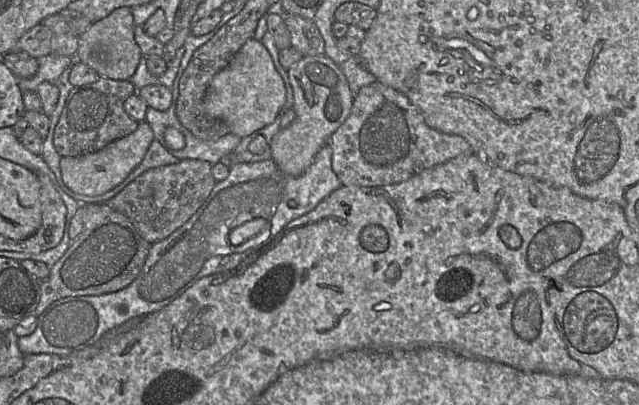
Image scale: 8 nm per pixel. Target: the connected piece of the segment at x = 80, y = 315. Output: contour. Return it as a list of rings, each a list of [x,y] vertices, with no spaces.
[[[324,145],[313,163],[300,176],[283,173],[272,159],[232,165],[228,177],[215,184],[203,205],[183,226],[151,245],[140,273],[131,284],[113,293],[66,297],[53,302],[38,316],[35,331],[18,338],[20,351],[24,355],[47,353],[68,356],[94,344],[127,321],[162,309],[199,279],[236,268],[249,253],[270,241],[291,221],[312,211],[322,200],[343,186],[332,170],[331,163],[332,149]]]

